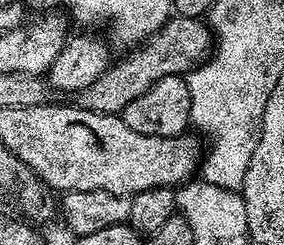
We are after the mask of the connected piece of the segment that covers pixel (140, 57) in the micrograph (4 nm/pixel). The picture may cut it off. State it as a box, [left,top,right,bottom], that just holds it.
[78,16,213,114]

